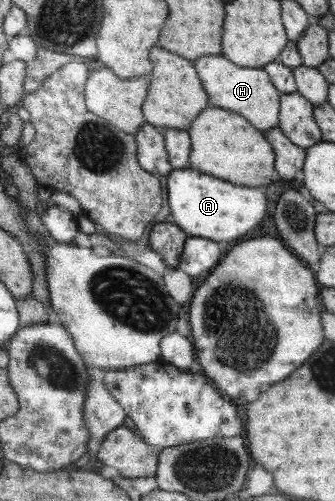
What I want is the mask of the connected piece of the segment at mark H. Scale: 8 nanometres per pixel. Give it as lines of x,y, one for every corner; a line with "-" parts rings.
203,55
193,64
206,90
208,106
238,113
255,125
260,132
277,127
281,93
273,87
265,70
239,67
225,57
217,55

